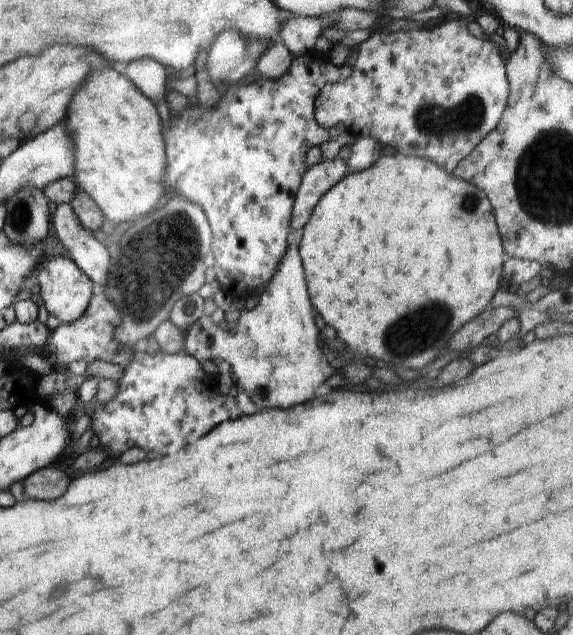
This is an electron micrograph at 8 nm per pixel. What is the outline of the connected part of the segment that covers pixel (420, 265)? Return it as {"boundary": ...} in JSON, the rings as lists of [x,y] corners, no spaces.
{"boundary":[[[401,153],[391,154],[389,156],[381,155],[379,160],[373,164],[373,166],[369,166],[365,170],[360,170],[359,172],[348,173],[343,180],[340,180],[329,192],[326,192],[321,200],[315,206],[313,214],[311,214],[311,218],[309,222],[303,227],[303,235],[299,239],[299,254],[301,256],[301,260],[303,262],[303,268],[305,272],[305,280],[307,282],[307,290],[309,296],[311,296],[311,304],[313,304],[313,308],[321,314],[323,320],[329,324],[329,326],[333,326],[334,330],[329,330],[329,328],[324,328],[319,332],[318,336],[318,344],[319,347],[322,348],[323,354],[327,357],[327,361],[334,368],[341,368],[346,364],[352,364],[365,359],[367,357],[374,358],[375,360],[383,360],[383,362],[393,362],[393,364],[397,364],[397,366],[405,366],[405,368],[423,368],[423,366],[427,366],[429,362],[433,362],[445,348],[447,348],[447,344],[449,344],[449,340],[451,340],[451,336],[461,328],[461,326],[465,326],[467,322],[471,322],[474,318],[477,318],[479,314],[485,310],[485,306],[491,302],[491,298],[493,298],[493,294],[497,292],[497,295],[500,295],[498,290],[500,286],[500,282],[502,279],[502,268],[505,260],[505,254],[503,250],[503,244],[501,240],[501,235],[498,231],[498,226],[496,223],[495,214],[493,212],[493,207],[491,206],[490,200],[487,198],[487,195],[480,189],[477,188],[474,184],[468,183],[466,180],[461,180],[459,177],[453,176],[452,173],[445,172],[443,168],[441,168],[436,162],[431,161],[430,159],[425,159],[421,157],[413,157],[413,156],[405,156]]]}

